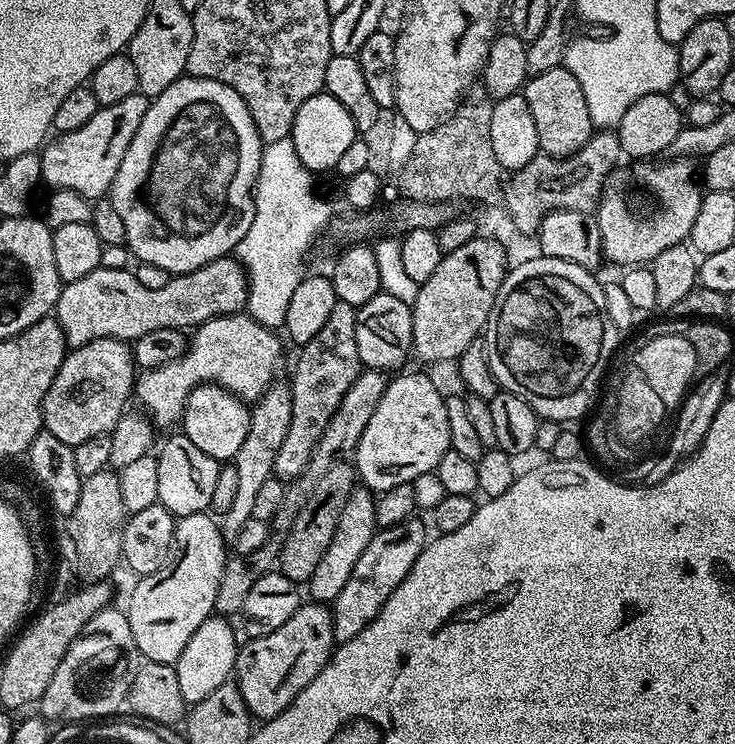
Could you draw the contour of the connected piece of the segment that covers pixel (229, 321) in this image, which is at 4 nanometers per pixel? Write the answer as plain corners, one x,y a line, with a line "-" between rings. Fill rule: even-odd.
237,314
219,316
199,324
191,333
188,349
174,362
166,366
141,371
134,385
134,400
150,417
157,429
179,425
184,419
184,407
192,391
199,384
211,382
220,384
245,402
254,402
277,379
280,359
284,348
275,331
262,326
252,316

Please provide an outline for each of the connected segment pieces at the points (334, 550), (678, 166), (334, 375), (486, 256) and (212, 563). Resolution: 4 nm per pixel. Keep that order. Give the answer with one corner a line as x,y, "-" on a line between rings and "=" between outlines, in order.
357,486
346,498
346,506
342,506
342,515
338,517
338,526
334,526
334,538
330,538
330,546
326,546
326,554
318,562
314,574
306,582
306,592
318,604
331,605
333,600
342,594
342,586
350,579
358,558
362,558
362,550
370,546
370,538
374,538
376,527
376,496
369,488
=
688,158
626,164
613,168
604,181
594,219
600,231
600,246
607,259
609,256
619,266
644,266
658,258
662,250
670,250
670,246
688,240
694,218
698,218
702,188
698,183
697,165
695,168
692,165
695,163
=
337,300
322,330
318,330
318,334
299,349
300,357
290,377
294,414
290,414
286,442
282,442
278,456
274,458
273,473
285,482
304,472
304,467
310,462
310,454
314,454
314,446
318,446
330,418
334,418
334,410
338,410
338,402
342,402
346,390
350,390
360,377
362,365
356,337
356,309
=
477,238
459,250
441,255
438,270
420,285
418,298
412,303
413,357
428,364
443,360
459,361
460,356
484,331
490,318
494,298
509,271
508,256
495,238
=
208,512
179,517
174,551
168,565
135,581
137,584
132,588
126,611
134,642
147,662
175,665
194,630
213,615
218,582
222,582
222,570
230,552
219,523
211,518

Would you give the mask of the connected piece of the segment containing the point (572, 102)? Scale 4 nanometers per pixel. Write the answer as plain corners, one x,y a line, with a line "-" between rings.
561,66
546,70
546,74
529,75
524,81
522,94
530,106
543,155
569,156
586,146
594,131
590,109
586,106
586,94
582,94
582,82
578,82
568,68

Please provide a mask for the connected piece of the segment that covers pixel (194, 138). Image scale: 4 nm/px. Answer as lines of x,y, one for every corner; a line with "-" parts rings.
185,74
170,86
166,86
166,90
162,90
162,94
151,97
146,110
146,118
142,118
142,126
138,126
138,134
134,134
134,138
130,142
130,150
126,150
126,158
122,158
122,166
118,166
118,174
110,189
110,199
114,210
118,210
118,215
126,226
126,243
129,253
139,263
159,266
160,269
166,270
172,276
193,272
218,258
235,253
238,242
242,242
242,238
246,238
246,230
250,230
250,222
254,222
256,213
254,189
256,175
260,169
261,151
262,141
254,126
254,118
250,118
250,110
246,106
246,102
238,94
238,90
234,90
222,82

